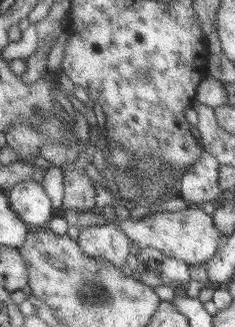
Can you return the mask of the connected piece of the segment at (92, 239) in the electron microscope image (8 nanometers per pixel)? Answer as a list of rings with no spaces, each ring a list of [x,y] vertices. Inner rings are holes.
[[[109,215],[104,225],[80,229],[77,239],[88,256],[103,258],[121,268],[127,261],[132,244],[117,223],[118,219]]]

